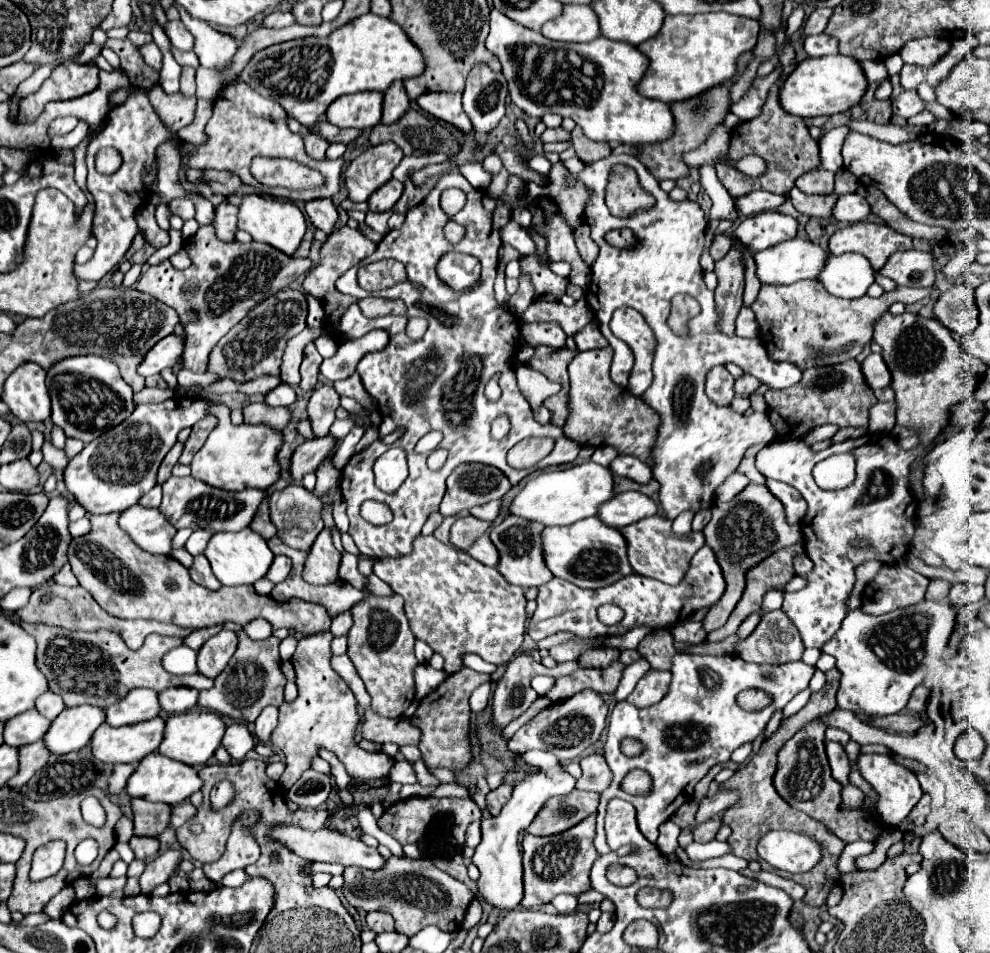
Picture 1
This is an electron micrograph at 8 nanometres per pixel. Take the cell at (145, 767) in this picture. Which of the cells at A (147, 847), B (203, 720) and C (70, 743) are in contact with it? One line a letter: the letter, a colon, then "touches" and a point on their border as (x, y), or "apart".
A: apart
B: touches (176, 760)
C: apart

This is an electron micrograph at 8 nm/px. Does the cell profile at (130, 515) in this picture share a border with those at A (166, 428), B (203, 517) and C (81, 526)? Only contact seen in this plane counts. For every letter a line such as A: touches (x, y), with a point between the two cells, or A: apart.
A: touches (129, 507)
B: touches (167, 518)
C: apart

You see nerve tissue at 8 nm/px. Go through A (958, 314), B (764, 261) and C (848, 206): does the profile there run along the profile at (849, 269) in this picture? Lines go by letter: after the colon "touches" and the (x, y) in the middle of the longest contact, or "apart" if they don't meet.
A: apart
B: touches (823, 266)
C: apart

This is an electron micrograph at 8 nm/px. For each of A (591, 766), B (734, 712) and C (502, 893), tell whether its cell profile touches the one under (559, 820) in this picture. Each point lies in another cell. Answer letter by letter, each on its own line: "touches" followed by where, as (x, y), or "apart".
A: touches (587, 790)
B: touches (598, 803)
C: touches (543, 804)

